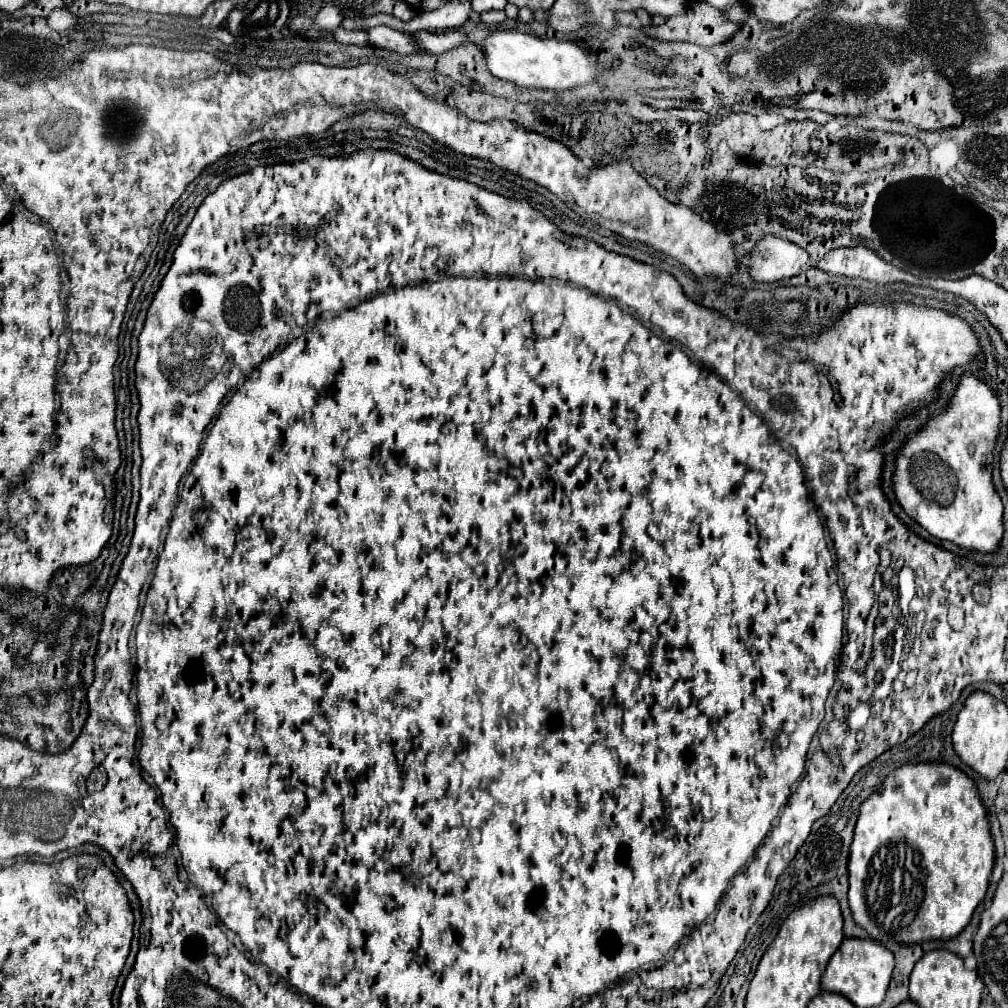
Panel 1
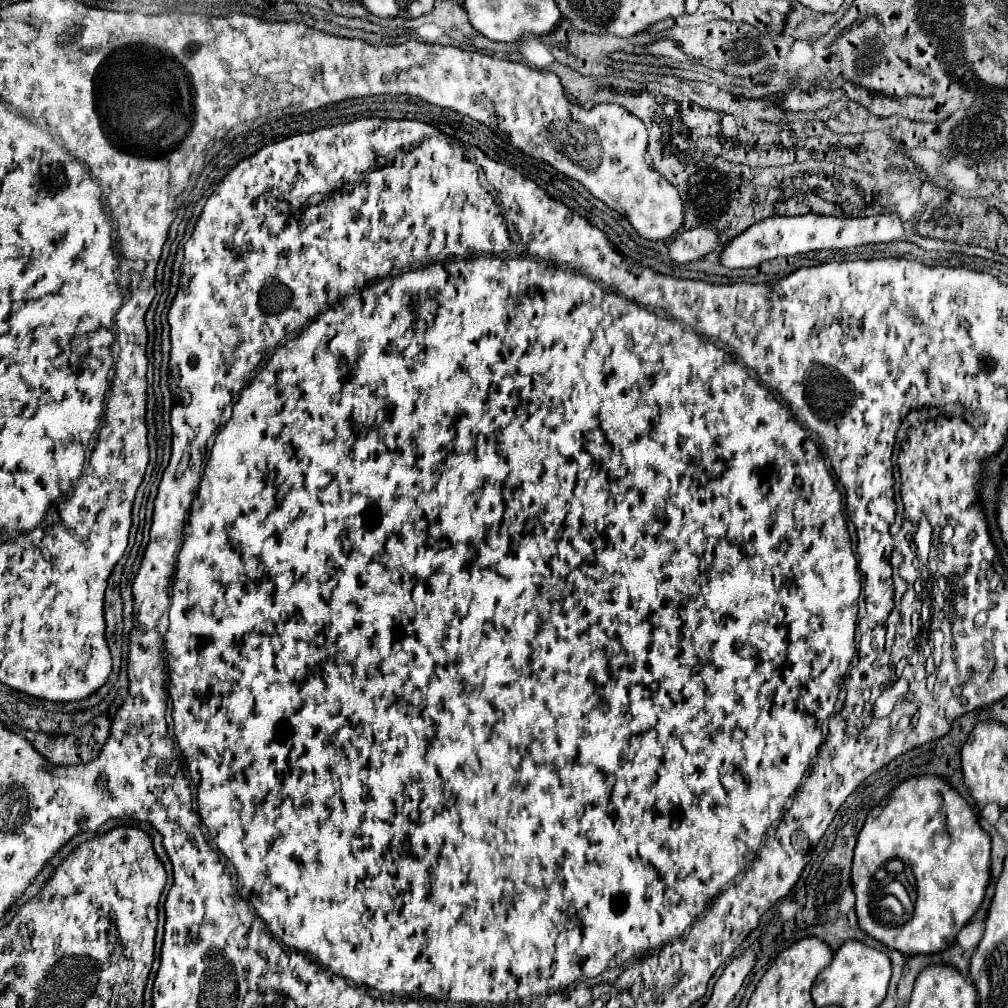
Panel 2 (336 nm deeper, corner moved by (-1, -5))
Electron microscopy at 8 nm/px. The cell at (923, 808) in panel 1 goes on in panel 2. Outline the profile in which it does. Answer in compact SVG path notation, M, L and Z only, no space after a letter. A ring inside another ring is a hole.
M913 776L903 780L889 796L883 810L873 808L857 836L855 858L853 858L853 892L857 896L857 918L859 926L885 944L887 948L899 950L907 956L913 954L935 954L949 948L957 932L971 920L985 898L985 888L989 884L991 872L991 838L979 826L975 812L963 800L963 796L941 776ZM893 880L905 880L911 884L911 912L903 924L883 924L877 920L879 900L885 898L883 890Z

